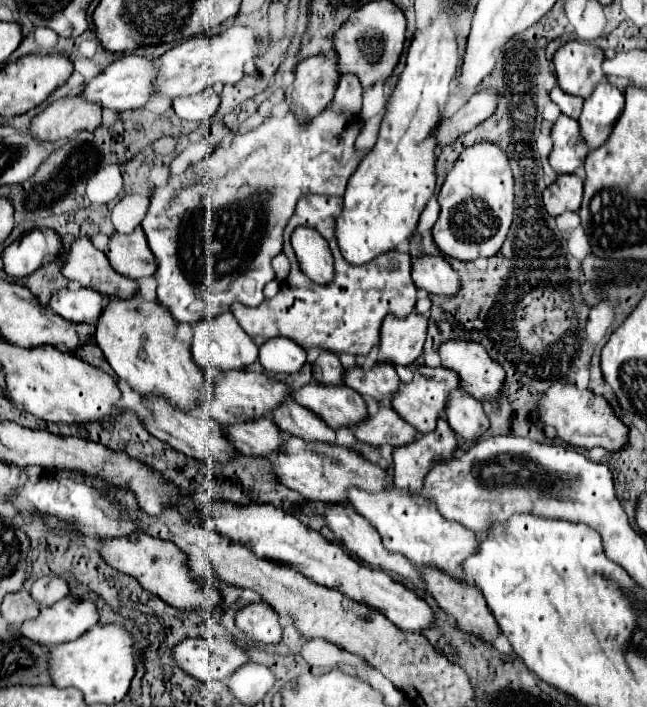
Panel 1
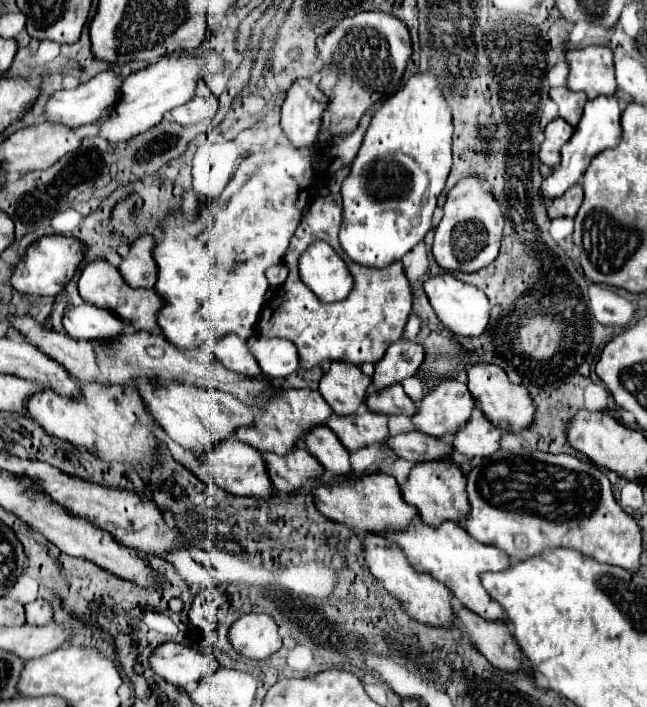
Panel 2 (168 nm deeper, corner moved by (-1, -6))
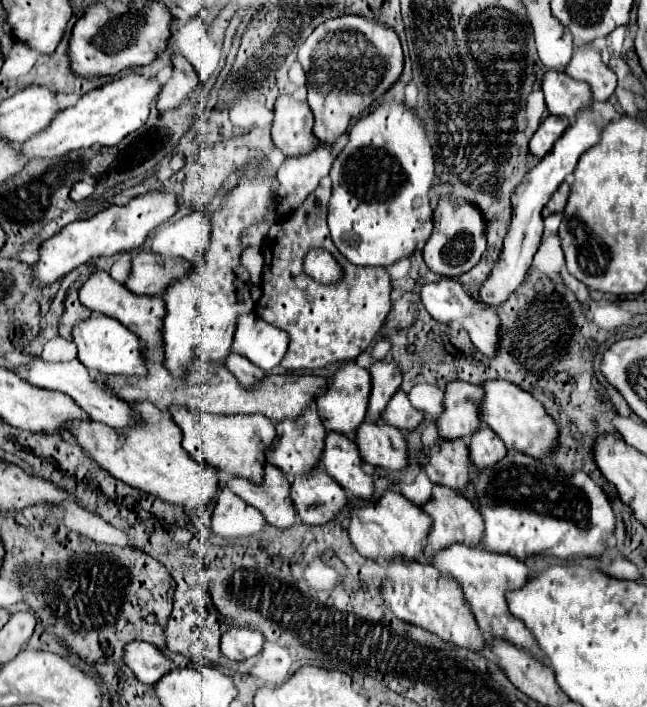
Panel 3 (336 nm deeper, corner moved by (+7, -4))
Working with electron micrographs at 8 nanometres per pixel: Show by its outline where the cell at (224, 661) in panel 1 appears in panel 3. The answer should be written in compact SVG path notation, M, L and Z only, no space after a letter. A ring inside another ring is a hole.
M132 642L124 648L124 652L126 664L132 668L136 678L150 686L154 686L174 668L174 662L150 642Z

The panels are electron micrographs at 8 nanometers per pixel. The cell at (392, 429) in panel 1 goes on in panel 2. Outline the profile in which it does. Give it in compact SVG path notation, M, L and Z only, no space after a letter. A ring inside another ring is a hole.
M406 432L400 436L390 436L386 442L400 458L410 460L410 462L422 462L428 458L444 458L444 454L448 454L448 458L454 456L454 450L450 444L446 444L440 438L422 434L422 432Z

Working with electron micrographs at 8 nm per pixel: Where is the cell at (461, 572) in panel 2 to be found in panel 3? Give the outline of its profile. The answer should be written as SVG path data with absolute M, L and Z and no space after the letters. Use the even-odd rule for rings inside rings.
M456 542L456 544L440 550L430 560L430 564L434 568L438 568L438 572L448 574L452 580L456 580L456 584L464 592L466 604L472 608L472 614L478 622L478 628L482 630L482 634L488 640L490 638L508 640L524 650L534 652L534 656L538 660L548 664L548 660L544 660L544 656L540 656L540 648L536 648L536 644L532 644L532 638L528 636L528 628L524 628L524 624L510 614L506 598L504 598L508 588L520 588L520 584L524 584L524 580L528 580L528 576L530 576L528 568L524 566L522 560L516 560L514 556L508 556L508 554L500 556L494 552L484 552L480 546L468 546L468 544Z

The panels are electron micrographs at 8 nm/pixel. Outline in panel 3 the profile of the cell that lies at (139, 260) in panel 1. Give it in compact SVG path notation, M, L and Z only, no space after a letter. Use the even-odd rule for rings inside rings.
M138 250L132 258L132 270L126 278L126 288L134 294L160 296L170 280L190 270L190 262L180 258L156 256L152 250Z

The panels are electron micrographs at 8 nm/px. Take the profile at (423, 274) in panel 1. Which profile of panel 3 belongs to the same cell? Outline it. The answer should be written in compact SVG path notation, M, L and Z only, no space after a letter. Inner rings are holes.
M442 278L440 282L424 284L420 298L422 298L424 308L428 310L428 314L434 320L438 320L446 326L458 324L460 328L468 332L472 344L478 348L478 351L484 352L486 356L494 356L496 344L498 344L498 324L500 324L494 308L486 308L486 306L480 306L478 302L474 302L472 296L464 290L464 286L452 278Z

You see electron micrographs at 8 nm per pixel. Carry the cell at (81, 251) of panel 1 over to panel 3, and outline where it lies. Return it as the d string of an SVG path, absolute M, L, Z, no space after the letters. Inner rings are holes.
M94 270L90 278L82 284L80 292L80 302L98 314L106 314L110 318L116 318L120 324L124 324L130 332L134 332L144 344L148 344L148 350L156 350L158 344L162 342L162 318L166 312L164 300L158 296L138 296L132 294L124 284L116 282L108 272L104 270Z

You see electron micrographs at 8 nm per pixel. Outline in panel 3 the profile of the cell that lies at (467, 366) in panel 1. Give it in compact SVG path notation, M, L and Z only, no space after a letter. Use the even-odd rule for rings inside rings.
M486 380L482 388L484 400L480 408L480 420L502 438L506 448L516 448L528 452L530 456L548 456L552 452L556 444L556 426L536 398L508 380Z

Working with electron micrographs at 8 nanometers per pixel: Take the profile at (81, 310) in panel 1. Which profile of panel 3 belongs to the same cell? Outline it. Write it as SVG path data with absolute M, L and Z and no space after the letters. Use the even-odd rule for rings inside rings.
M90 314L86 320L74 324L72 340L78 346L78 360L88 368L102 374L136 374L144 376L144 358L142 346L136 334L128 332L118 320L104 314Z

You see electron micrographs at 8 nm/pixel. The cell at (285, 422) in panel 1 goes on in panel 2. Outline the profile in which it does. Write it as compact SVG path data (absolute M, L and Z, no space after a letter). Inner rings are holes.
M318 426L310 434L306 434L304 444L328 474L346 476L352 472L350 452L328 426Z

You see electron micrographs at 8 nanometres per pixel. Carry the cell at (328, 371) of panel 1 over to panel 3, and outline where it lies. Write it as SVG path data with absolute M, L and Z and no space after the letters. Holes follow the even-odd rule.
M346 362L330 378L326 390L320 396L316 396L316 406L320 412L322 424L328 430L352 436L356 432L356 428L360 426L360 422L364 420L368 398L370 398L370 372L356 366L356 362Z

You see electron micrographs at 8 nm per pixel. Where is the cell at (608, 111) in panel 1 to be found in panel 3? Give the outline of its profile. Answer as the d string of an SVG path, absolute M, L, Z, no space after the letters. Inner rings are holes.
M582 108L576 116L576 124L566 128L566 132L562 134L562 138L554 144L554 148L530 170L526 172L524 180L520 182L520 186L516 188L514 196L512 196L512 208L514 208L514 216L512 216L512 224L508 230L508 236L504 240L504 252L500 254L500 260L496 260L496 268L492 270L492 276L488 276L488 280L482 286L482 304L484 306L496 306L502 304L506 300L508 294L512 294L524 280L528 268L532 266L532 258L540 246L540 238L542 238L542 208L548 204L548 200L552 198L552 194L556 192L556 188L566 180L566 176L570 176L578 164L578 158L592 148L594 144L600 142L600 122L594 116L594 108Z

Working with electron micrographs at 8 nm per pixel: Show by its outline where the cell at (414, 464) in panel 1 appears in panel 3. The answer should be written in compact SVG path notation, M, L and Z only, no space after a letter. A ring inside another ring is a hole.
M434 484L432 496L426 504L422 504L422 510L432 518L432 528L430 528L430 534L426 538L428 544L424 548L424 558L426 560L432 560L432 556L438 550L448 548L454 542L464 542L464 544L470 544L470 546L480 544L480 532L484 530L484 522L480 520L480 512L476 512L472 502L468 498L464 498L458 490Z

